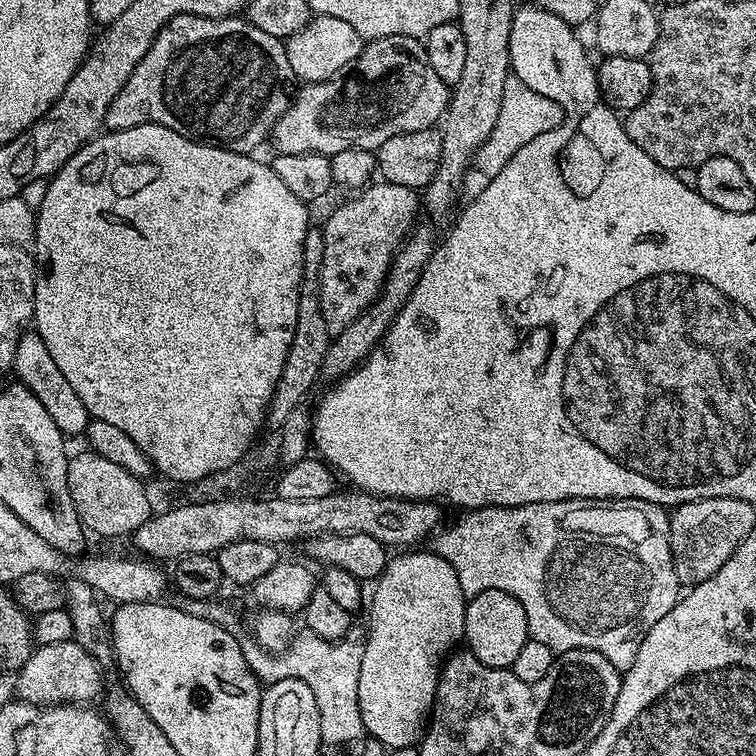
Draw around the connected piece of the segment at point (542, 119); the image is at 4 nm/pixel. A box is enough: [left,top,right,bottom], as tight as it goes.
[475,75,564,178]

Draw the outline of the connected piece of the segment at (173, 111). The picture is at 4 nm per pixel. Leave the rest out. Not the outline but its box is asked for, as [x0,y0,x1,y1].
[104,14,294,142]

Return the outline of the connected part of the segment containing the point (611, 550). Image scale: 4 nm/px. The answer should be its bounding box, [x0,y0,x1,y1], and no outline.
[431,500,682,670]

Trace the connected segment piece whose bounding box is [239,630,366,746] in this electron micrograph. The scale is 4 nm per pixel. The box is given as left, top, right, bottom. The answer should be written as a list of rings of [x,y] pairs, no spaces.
[[[300,630],[293,635],[283,652],[267,652],[251,635],[239,637],[240,649],[256,675],[265,685],[282,678],[298,678],[314,690],[320,715],[320,742],[328,744],[352,744],[363,741],[366,733],[362,722],[362,710],[358,710],[358,678],[362,670],[364,640],[349,634],[342,640],[323,640],[318,634]]]

